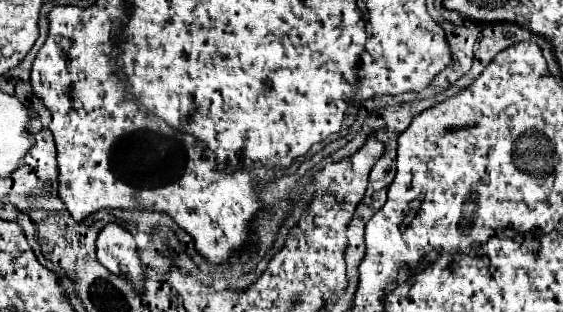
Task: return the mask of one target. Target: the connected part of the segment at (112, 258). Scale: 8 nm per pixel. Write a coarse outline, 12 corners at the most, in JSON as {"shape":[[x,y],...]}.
{"shape":[[110,223],[100,231],[98,261],[142,295],[146,273],[134,237]]}

